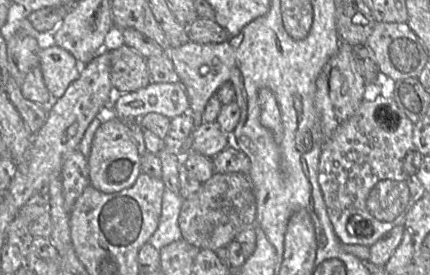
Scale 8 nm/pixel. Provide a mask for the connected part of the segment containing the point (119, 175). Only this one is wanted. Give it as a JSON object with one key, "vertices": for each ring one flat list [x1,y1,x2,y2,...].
{"vertices":[[110,113,96,130,87,158,90,186,102,193,117,193,130,188,142,173,140,155,125,120]]}

